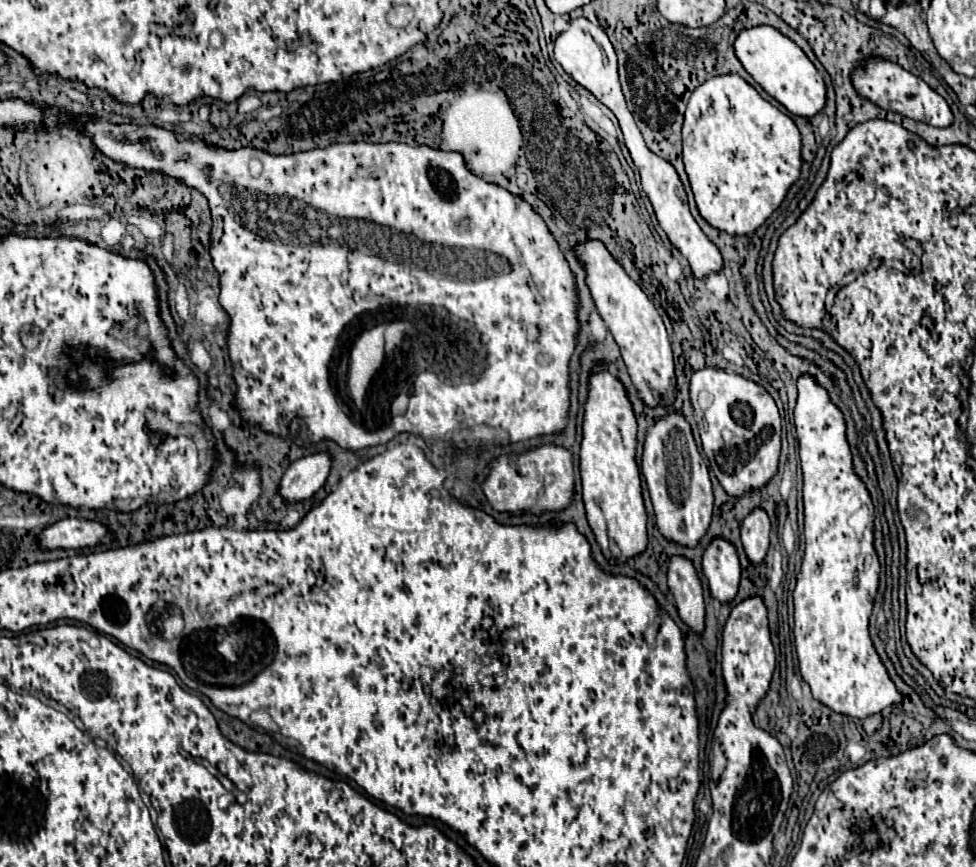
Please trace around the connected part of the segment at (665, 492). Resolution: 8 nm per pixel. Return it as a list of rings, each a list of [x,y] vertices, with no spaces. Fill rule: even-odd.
[[[674,410],[658,418],[652,424],[652,428],[648,428],[640,470],[646,478],[648,492],[654,504],[656,522],[662,536],[678,544],[696,546],[698,540],[706,534],[706,528],[710,524],[714,498],[708,466],[704,464],[696,448],[690,424],[686,422],[682,412]]]

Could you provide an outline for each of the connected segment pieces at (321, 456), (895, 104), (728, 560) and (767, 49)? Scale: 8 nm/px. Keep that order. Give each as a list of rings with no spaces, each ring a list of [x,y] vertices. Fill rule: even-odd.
[[[314,452],[292,462],[280,482],[280,496],[288,502],[308,500],[326,482],[332,468],[330,452]]]
[[[866,60],[866,64],[858,66],[858,72],[852,76],[854,86],[858,88],[860,96],[866,96],[870,102],[878,104],[880,108],[894,110],[902,116],[926,122],[936,128],[946,128],[953,123],[953,114],[946,100],[934,92],[922,78],[910,74],[898,64],[886,62],[886,60]]]
[[[722,536],[712,538],[702,556],[702,570],[716,600],[730,602],[736,596],[740,582],[740,560],[732,542]]]
[[[758,26],[746,32],[740,32],[734,44],[736,56],[748,74],[772,96],[776,98],[790,114],[812,118],[826,106],[826,84],[818,74],[816,66],[808,60],[800,46],[796,46],[790,38],[782,36],[772,26]]]

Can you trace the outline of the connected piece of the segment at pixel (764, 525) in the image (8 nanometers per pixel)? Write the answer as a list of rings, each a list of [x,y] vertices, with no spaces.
[[[754,508],[742,520],[742,544],[752,562],[762,562],[770,544],[770,518],[764,508]]]

